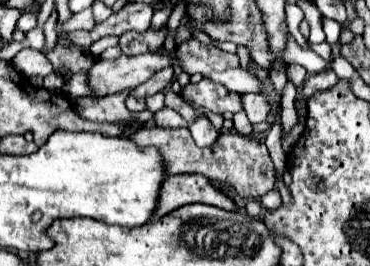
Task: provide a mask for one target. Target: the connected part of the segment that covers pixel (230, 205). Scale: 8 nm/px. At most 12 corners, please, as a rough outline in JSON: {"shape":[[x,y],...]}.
{"shape":[[205,175],[163,181],[155,217],[189,203],[237,209]]}

